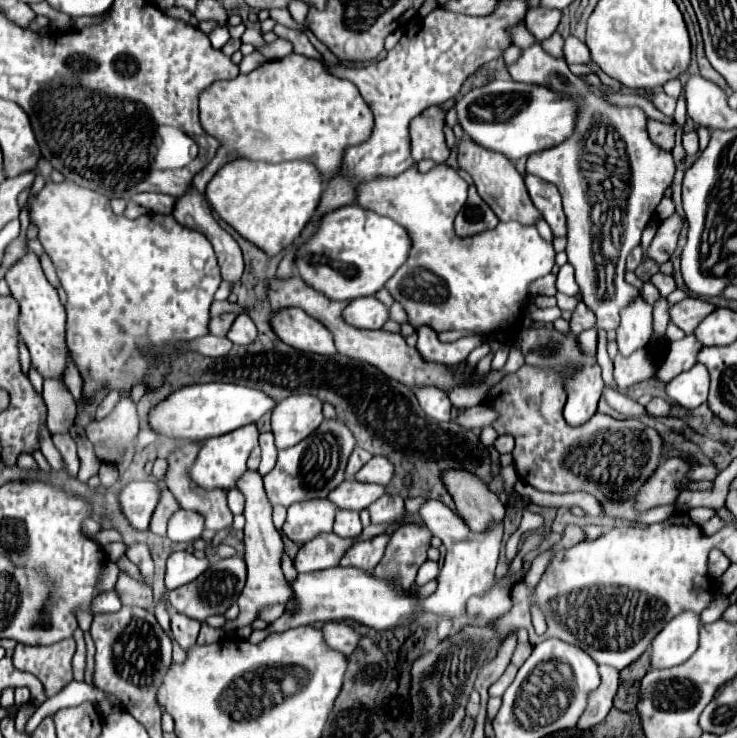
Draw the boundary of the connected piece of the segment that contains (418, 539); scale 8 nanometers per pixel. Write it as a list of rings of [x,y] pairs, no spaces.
[[[403,523],[399,529],[395,529],[391,533],[387,551],[383,553],[383,559],[373,569],[371,575],[379,575],[379,579],[401,579],[399,583],[403,583],[403,587],[409,587],[415,581],[417,567],[427,561],[429,547],[431,547],[431,533],[427,531],[427,527],[423,527],[419,523]]]

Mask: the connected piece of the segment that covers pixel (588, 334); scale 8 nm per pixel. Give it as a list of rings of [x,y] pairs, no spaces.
[[[595,329],[583,331],[583,333],[579,335],[579,345],[581,345],[583,354],[595,356],[597,349],[597,331],[595,331]]]

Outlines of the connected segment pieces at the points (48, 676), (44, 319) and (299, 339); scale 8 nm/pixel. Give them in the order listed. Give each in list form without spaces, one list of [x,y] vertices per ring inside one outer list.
[[[63,639],[61,643],[47,647],[31,647],[19,643],[14,648],[13,665],[19,671],[33,673],[43,683],[47,697],[53,697],[69,681],[73,681],[73,673],[71,673],[73,653],[75,653],[73,639]]]
[[[27,251],[23,257],[19,257],[5,273],[5,281],[9,285],[11,295],[21,305],[19,333],[21,333],[21,339],[25,341],[25,345],[31,353],[31,363],[37,367],[37,371],[43,377],[63,377],[65,357],[67,357],[65,309],[63,309],[53,285],[45,279],[37,255],[33,251]]]
[[[283,307],[279,311],[271,311],[269,325],[283,339],[283,343],[295,349],[319,355],[337,353],[333,335],[327,331],[327,327],[321,325],[317,319],[305,315],[301,309]]]

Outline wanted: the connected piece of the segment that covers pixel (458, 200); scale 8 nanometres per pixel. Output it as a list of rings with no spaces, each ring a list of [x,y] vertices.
[[[413,165],[397,177],[373,179],[371,183],[363,183],[363,187],[359,187],[359,199],[355,199],[355,205],[395,219],[395,223],[405,227],[411,235],[409,257],[385,283],[385,289],[397,303],[403,305],[407,317],[413,317],[415,327],[427,325],[437,333],[449,329],[475,329],[487,333],[511,329],[509,319],[513,315],[521,315],[521,301],[527,295],[529,283],[551,273],[551,267],[555,265],[553,245],[547,243],[535,227],[525,227],[515,221],[499,223],[495,229],[483,235],[473,235],[471,239],[459,239],[455,235],[454,220],[466,201],[467,183],[449,165],[437,165],[427,173],[419,173]]]

